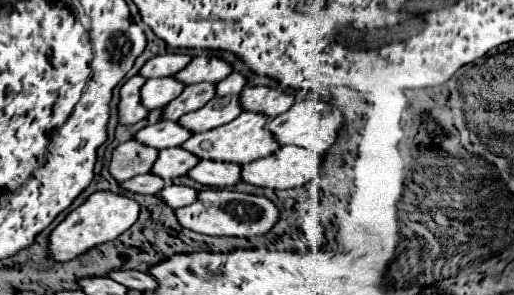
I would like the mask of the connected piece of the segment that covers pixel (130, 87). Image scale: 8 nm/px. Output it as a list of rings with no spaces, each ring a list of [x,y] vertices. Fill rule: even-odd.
[[[141,75],[131,77],[123,87],[121,87],[121,101],[119,101],[119,123],[123,125],[135,125],[143,121],[149,111],[141,105],[141,87],[147,79]]]

